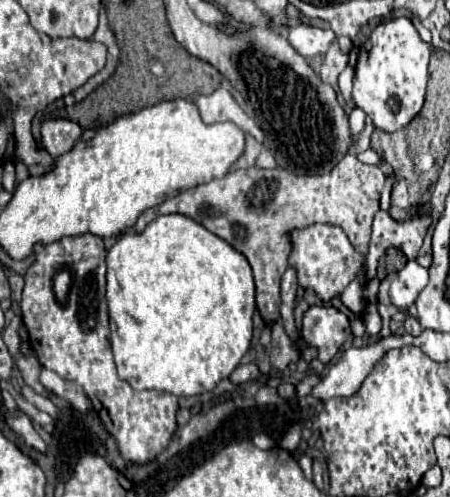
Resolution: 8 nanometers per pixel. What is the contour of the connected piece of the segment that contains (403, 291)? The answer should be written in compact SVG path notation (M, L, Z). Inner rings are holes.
M409 260L401 272L397 272L397 278L391 282L389 294L391 302L399 308L409 308L419 292L427 286L429 274L427 268L419 266L415 260Z

